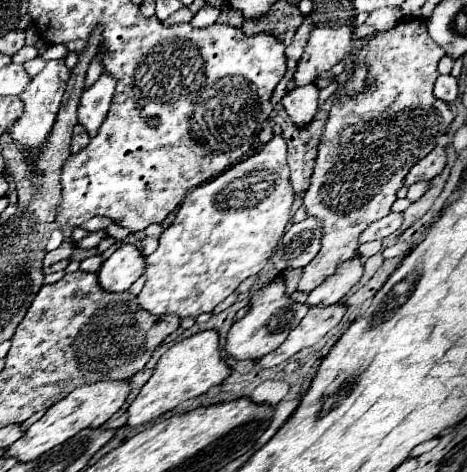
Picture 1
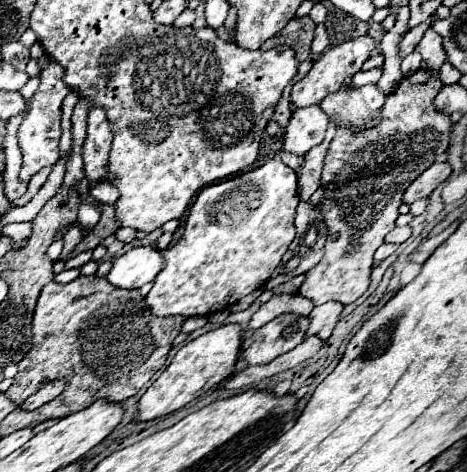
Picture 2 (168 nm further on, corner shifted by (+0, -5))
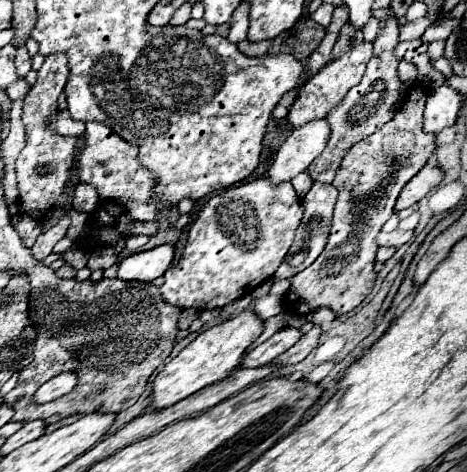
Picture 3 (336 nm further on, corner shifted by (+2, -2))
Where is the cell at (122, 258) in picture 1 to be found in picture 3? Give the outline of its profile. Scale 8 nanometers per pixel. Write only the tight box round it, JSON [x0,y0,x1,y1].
[117,244,175,282]

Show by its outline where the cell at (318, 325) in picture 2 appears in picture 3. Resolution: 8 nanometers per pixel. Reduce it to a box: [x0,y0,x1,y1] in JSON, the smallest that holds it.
[271,326,321,366]

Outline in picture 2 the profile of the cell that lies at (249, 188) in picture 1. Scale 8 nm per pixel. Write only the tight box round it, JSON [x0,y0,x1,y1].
[145,157,297,317]

